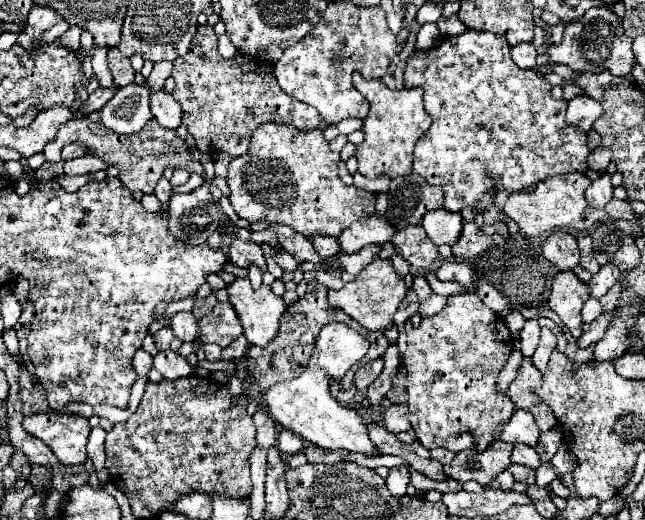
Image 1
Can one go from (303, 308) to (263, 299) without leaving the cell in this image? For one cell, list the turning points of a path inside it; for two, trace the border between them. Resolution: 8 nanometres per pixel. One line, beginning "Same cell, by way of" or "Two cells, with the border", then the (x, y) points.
Two cells, with the border (250, 344), (264, 348), (270, 344), (270, 341), (274, 340), (274, 337), (278, 334), (281, 325), (280, 321), (282, 315), (286, 312), (287, 306)

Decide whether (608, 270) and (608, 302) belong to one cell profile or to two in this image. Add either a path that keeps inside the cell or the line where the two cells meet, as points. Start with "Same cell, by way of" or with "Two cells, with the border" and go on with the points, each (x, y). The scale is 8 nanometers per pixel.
Two cells, with the border (599, 298), (602, 298), (614, 286), (614, 283), (617, 283), (619, 281), (619, 278), (623, 276)

